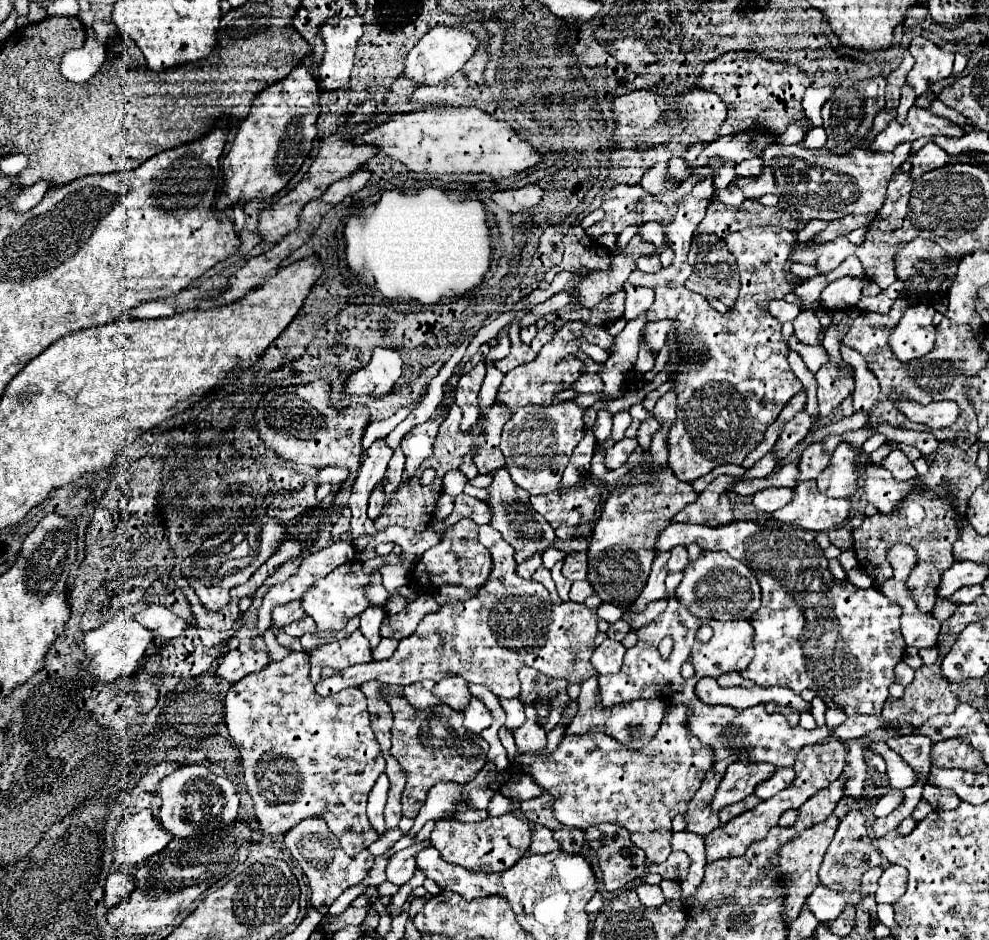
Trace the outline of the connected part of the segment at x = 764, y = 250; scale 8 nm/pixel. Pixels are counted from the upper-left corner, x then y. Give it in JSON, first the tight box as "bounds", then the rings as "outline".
{"bounds":[629,227,803,483],"outline":[[[747,227],[731,233],[725,241],[729,251],[735,255],[741,275],[739,303],[735,303],[735,307],[725,314],[717,313],[705,301],[705,297],[685,289],[685,279],[687,275],[691,275],[691,267],[687,263],[687,249],[675,249],[673,263],[677,265],[671,265],[657,273],[633,271],[633,275],[629,277],[633,285],[651,287],[655,291],[655,303],[647,311],[649,321],[671,319],[677,323],[677,349],[673,349],[669,355],[669,363],[675,361],[679,365],[669,375],[669,379],[675,381],[673,391],[677,395],[677,417],[669,429],[667,451],[669,467],[673,469],[675,477],[687,483],[693,483],[695,479],[707,475],[717,465],[741,465],[741,461],[759,445],[759,439],[763,439],[765,429],[777,419],[779,411],[789,403],[795,393],[803,389],[801,381],[789,369],[789,347],[781,339],[781,323],[769,313],[769,301],[783,299],[795,289],[785,274],[789,247],[797,243],[795,233],[781,227]]]}

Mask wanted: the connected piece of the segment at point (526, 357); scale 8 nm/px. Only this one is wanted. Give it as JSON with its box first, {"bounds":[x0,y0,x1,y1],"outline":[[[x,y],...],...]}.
{"bounds":[495,321,537,373],"outline":[[[513,321],[511,327],[509,327],[511,353],[509,353],[509,357],[505,357],[505,359],[501,359],[501,361],[495,363],[495,367],[497,367],[501,373],[507,373],[507,371],[511,371],[511,369],[515,369],[515,367],[519,367],[519,365],[523,365],[523,363],[529,363],[529,361],[533,361],[533,359],[537,357],[535,351],[519,339],[519,331],[521,331],[521,327]]]}

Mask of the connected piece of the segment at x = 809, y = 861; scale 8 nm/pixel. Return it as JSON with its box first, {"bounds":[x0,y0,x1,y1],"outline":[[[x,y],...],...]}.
{"bounds":[779,793,867,923],"outline":[[[863,793],[859,799],[845,795],[845,797],[841,799],[841,803],[837,805],[835,813],[833,813],[825,823],[819,823],[817,827],[809,827],[809,829],[805,829],[803,835],[799,835],[797,839],[793,839],[793,841],[781,845],[781,849],[779,849],[779,871],[785,875],[785,877],[783,877],[783,885],[785,885],[785,895],[787,895],[787,897],[785,897],[785,921],[787,921],[787,923],[793,923],[793,921],[799,917],[801,907],[803,907],[807,895],[813,893],[813,889],[819,885],[817,871],[819,871],[819,865],[821,865],[821,861],[823,861],[823,855],[825,855],[825,851],[827,851],[827,847],[829,847],[829,843],[831,843],[831,839],[833,839],[833,835],[835,835],[835,831],[837,831],[837,823],[839,823],[851,809],[861,811],[865,805],[867,805],[867,795],[865,795],[865,793]]]}

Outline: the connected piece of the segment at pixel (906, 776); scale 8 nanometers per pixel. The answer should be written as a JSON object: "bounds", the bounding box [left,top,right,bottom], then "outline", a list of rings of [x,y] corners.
{"bounds":[867,741,919,789],"outline":[[[869,741],[867,747],[885,759],[891,789],[907,789],[919,779],[919,775],[913,769],[909,769],[907,763],[901,763],[901,757],[895,751],[891,751],[885,741]]]}

